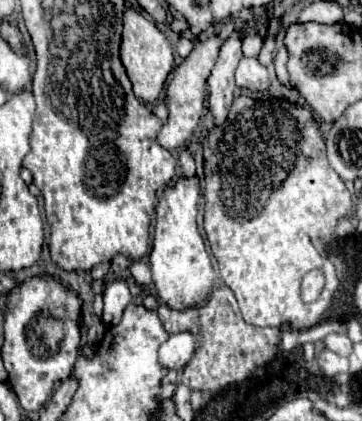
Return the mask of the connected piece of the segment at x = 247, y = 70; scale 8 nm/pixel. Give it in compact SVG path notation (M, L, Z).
M241 61L235 73L237 87L249 89L253 93L261 93L269 89L269 73L259 61Z

